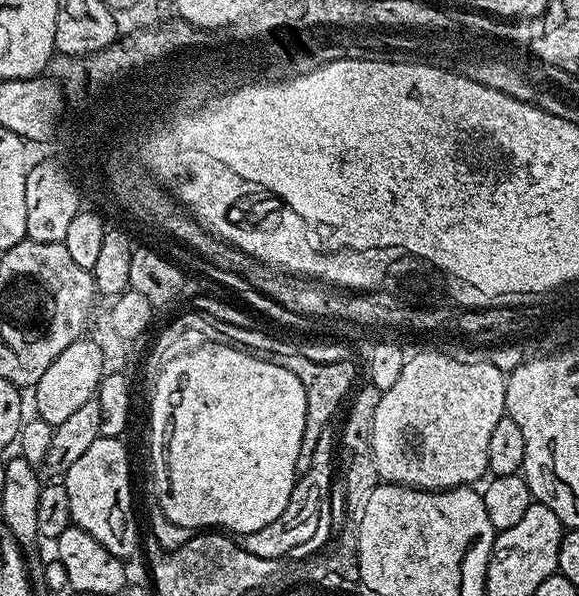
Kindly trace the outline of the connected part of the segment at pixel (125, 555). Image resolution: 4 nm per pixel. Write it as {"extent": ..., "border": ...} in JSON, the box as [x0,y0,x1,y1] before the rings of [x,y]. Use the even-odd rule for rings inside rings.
{"extent":[63,437,139,561],"border":[[[99,437],[91,441],[83,457],[79,457],[63,476],[72,526],[91,533],[91,537],[95,537],[95,541],[99,541],[99,545],[118,561],[129,561],[139,551],[137,523],[133,520],[133,487],[129,484],[129,451],[125,441],[121,437]]]}

